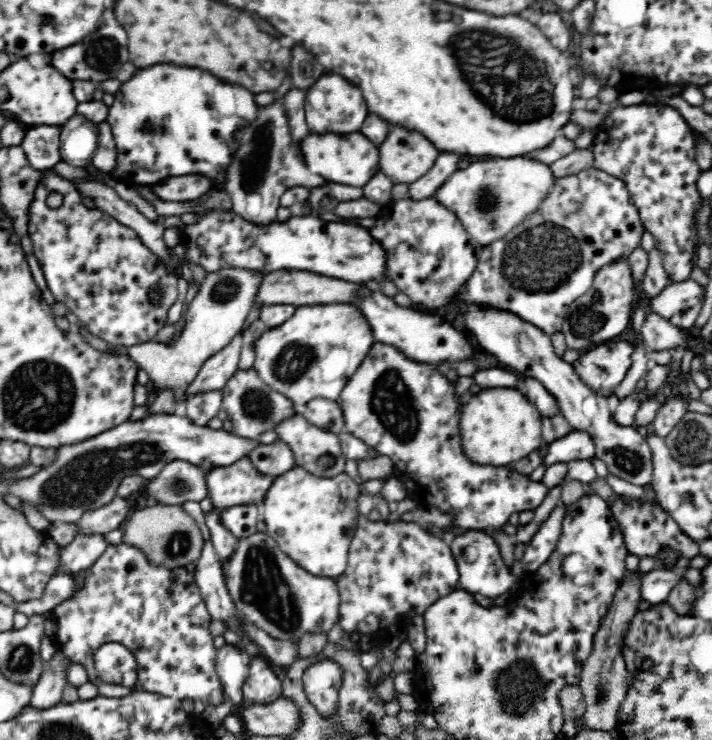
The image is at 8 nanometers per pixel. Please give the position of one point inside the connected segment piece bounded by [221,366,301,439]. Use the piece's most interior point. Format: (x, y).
(252, 406)

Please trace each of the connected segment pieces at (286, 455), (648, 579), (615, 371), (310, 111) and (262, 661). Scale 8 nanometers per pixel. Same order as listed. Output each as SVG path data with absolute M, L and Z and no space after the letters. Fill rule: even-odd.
M282 440L270 445L260 444L249 452L248 459L258 471L274 477L296 467L292 449Z
M654 568L652 571L642 573L640 578L640 596L646 602L658 604L664 602L680 580L679 571L673 569Z
M609 340L605 344L598 344L594 350L580 354L571 364L588 387L606 397L614 392L614 388L624 380L626 373L630 370L630 364L632 364L630 354L632 354L632 341Z
M336 74L322 76L306 94L306 120L308 120L308 126L312 132L318 132L318 134L358 132L362 128L366 116L368 116L368 110L366 110L362 92L358 92L358 88L352 86L348 80L344 80L342 76L336 76Z
M257 656L252 659L247 677L242 686L244 699L253 704L267 705L281 698L281 681L264 657Z

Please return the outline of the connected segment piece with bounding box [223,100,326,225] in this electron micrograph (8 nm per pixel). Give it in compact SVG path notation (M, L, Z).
M282 100L268 107L259 107L257 117L237 133L240 148L228 168L228 184L223 189L232 197L233 212L243 220L254 225L269 225L277 220L281 207L280 197L292 186L322 186L326 180L318 174L312 174L300 150L290 138L288 120L282 109Z

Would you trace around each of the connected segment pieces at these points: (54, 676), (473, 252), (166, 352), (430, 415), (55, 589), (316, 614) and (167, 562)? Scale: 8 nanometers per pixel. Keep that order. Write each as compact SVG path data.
M58 650L50 661L45 662L38 684L33 688L31 701L34 708L46 710L62 701L62 693L68 682L67 670L74 661Z
M435 197L428 198L428 200L413 200L412 198L398 199L394 201L390 208L381 208L379 214L375 218L376 224L374 224L372 228L369 228L369 231L386 251L388 279L410 298L413 307L421 307L424 310L430 311L433 308L444 306L444 304L452 298L452 294L456 294L456 292L464 289L465 283L470 279L470 276L473 276L483 245L476 243L474 239L470 238L464 225L454 215L454 212L445 208Z
M226 268L205 273L200 290L184 306L183 318L177 334L167 343L148 341L127 347L128 356L142 370L143 382L150 381L157 395L168 390L172 393L178 412L188 400L186 389L198 376L199 368L207 358L222 350L242 330L248 312L254 306L264 273L248 268Z
M374 343L358 372L350 378L346 388L336 400L342 409L345 432L362 440L394 464L394 477L404 485L407 498L424 507L438 507L452 517L452 526L463 532L482 531L492 534L503 531L512 512L534 510L546 498L548 487L534 481L514 467L476 464L463 451L459 435L462 404L454 392L454 384L444 378L444 370L426 363L406 359L398 349L384 343Z
M55 572L46 584L43 597L28 602L18 602L13 605L16 612L22 613L28 618L41 616L52 612L53 608L65 601L74 590L74 580L69 574Z
M258 531L237 541L234 554L224 563L225 581L238 612L271 638L297 644L304 634L328 634L340 622L335 579L312 576L284 556L266 533Z
M142 506L130 513L121 529L123 542L139 548L150 562L166 568L184 567L200 558L205 540L196 520L181 506Z

